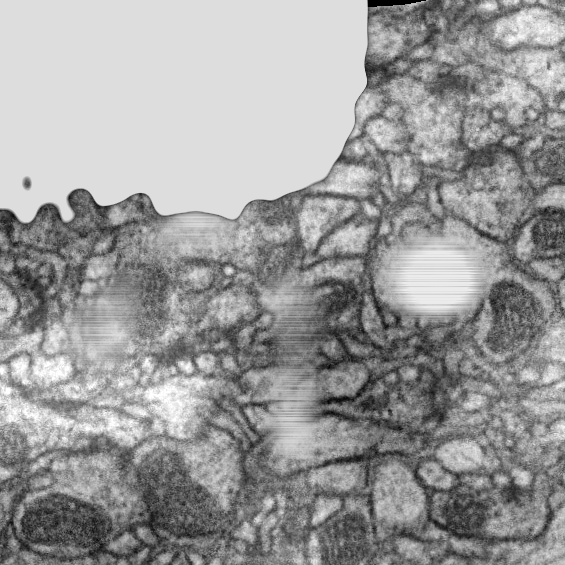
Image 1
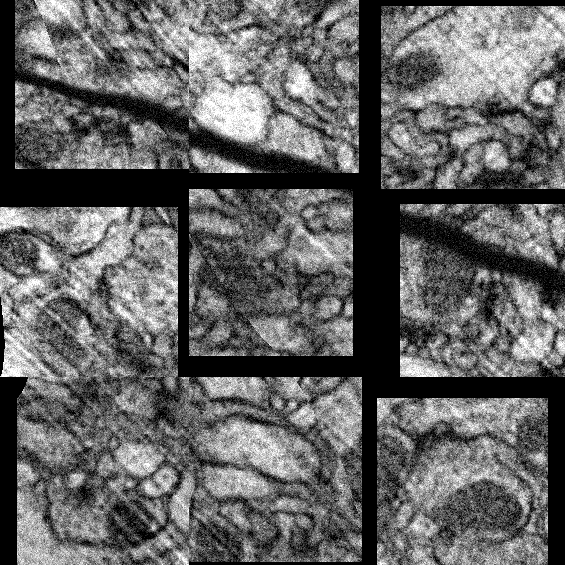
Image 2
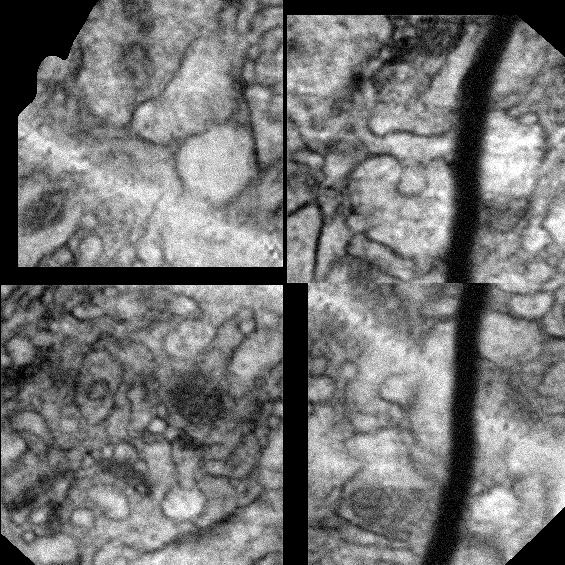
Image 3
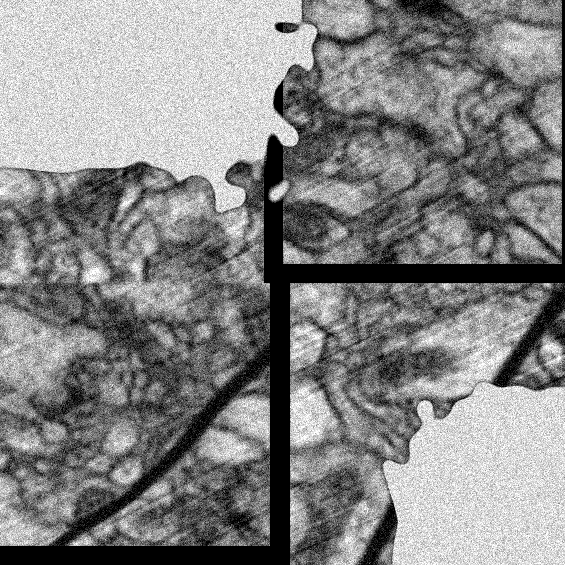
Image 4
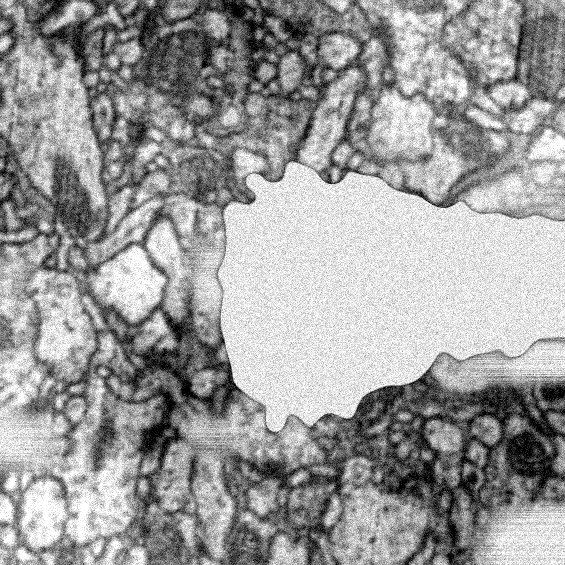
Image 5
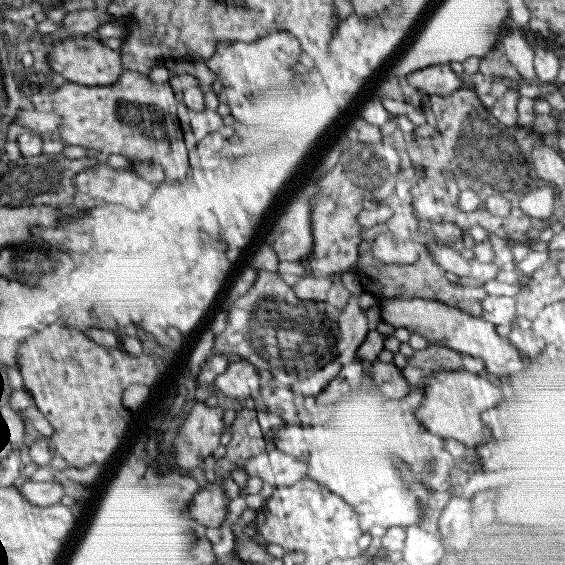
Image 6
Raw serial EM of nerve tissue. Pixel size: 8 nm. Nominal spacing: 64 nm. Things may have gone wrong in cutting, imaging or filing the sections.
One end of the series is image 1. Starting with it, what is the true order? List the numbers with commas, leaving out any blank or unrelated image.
1, 2, 3, 4, 5, 6

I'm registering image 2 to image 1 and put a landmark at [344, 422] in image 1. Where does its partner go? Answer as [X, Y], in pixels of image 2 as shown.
[219, 424]

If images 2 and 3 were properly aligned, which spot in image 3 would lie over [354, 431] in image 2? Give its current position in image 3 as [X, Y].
[394, 477]

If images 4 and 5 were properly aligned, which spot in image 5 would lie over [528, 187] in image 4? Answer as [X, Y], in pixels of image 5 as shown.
[197, 332]

